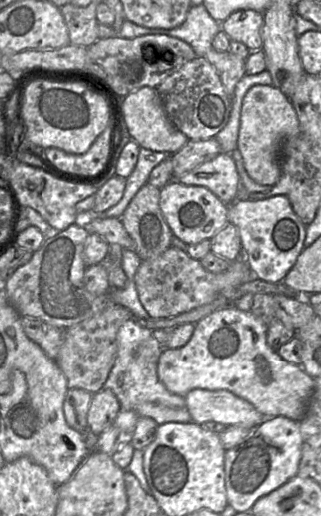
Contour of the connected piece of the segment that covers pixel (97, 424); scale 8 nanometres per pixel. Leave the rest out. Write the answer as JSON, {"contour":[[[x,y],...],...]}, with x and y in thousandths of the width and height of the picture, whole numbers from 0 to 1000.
{"contour":[[[318,752],[287,766],[271,798],[271,831],[296,843],[315,843],[368,804],[374,781],[358,764],[336,752]]]}

